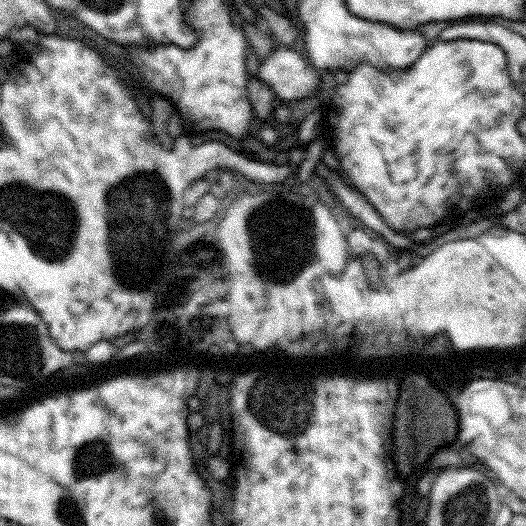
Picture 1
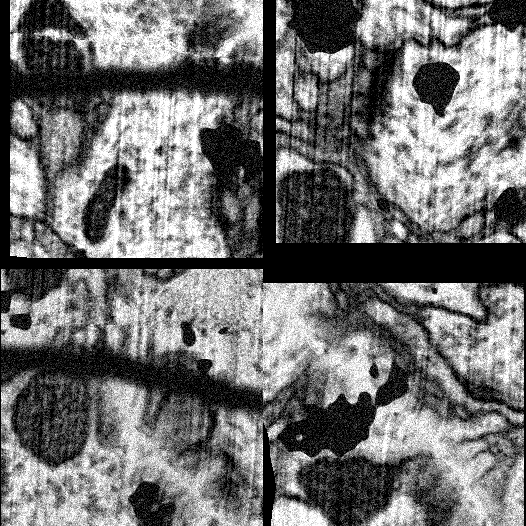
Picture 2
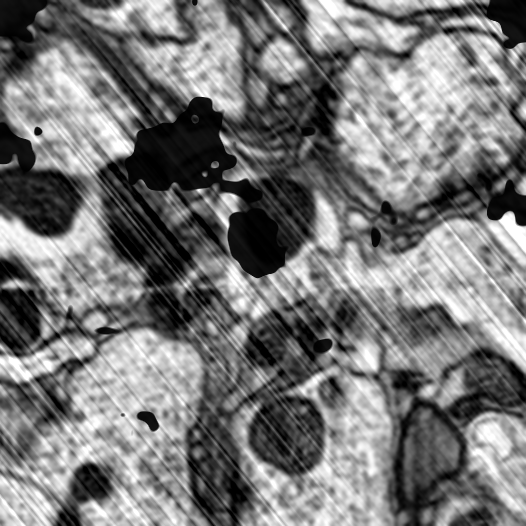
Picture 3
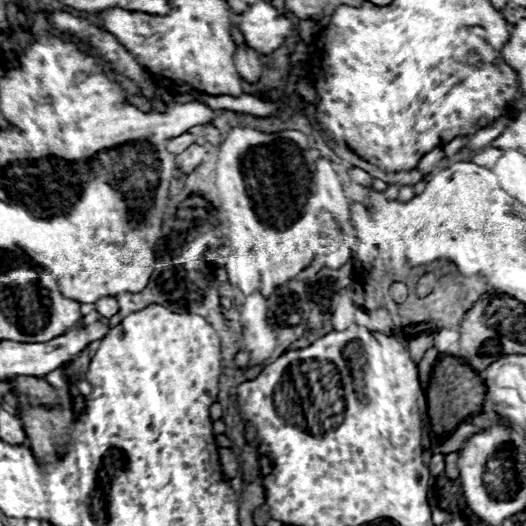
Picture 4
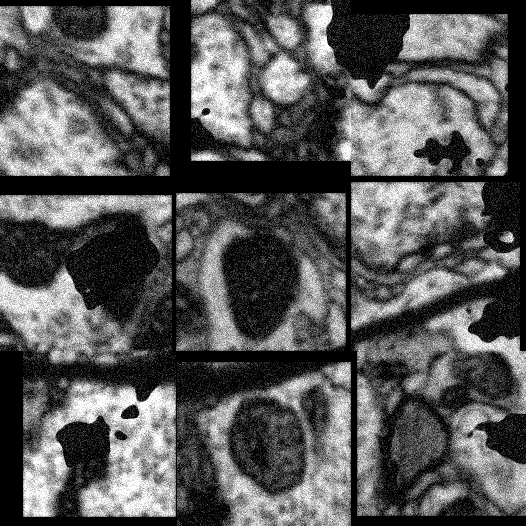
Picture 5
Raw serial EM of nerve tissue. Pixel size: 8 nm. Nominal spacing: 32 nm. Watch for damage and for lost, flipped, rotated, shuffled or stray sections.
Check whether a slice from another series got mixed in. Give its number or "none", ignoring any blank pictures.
none

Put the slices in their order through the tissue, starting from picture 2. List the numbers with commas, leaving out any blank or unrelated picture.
2, 4, 5, 3, 1

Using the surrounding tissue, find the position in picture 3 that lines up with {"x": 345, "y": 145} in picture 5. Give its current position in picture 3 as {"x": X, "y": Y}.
{"x": 341, "y": 122}

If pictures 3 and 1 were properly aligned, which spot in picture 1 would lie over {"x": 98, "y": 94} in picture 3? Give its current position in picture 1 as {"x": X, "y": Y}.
{"x": 99, "y": 103}

